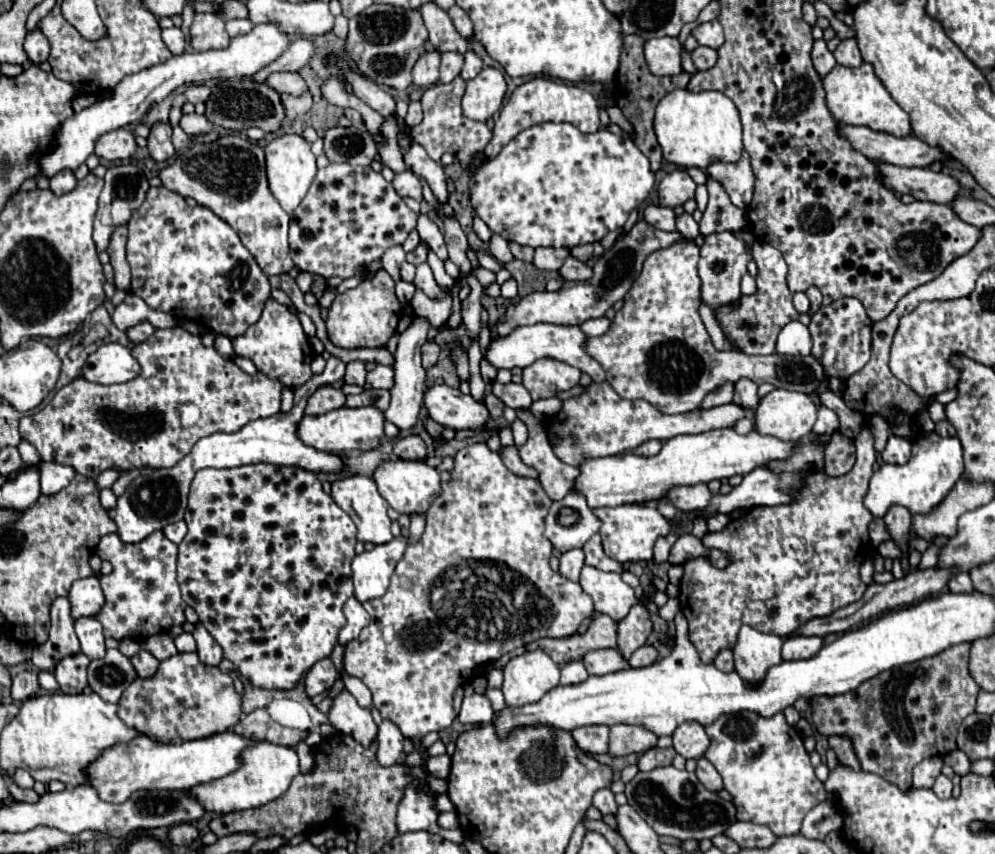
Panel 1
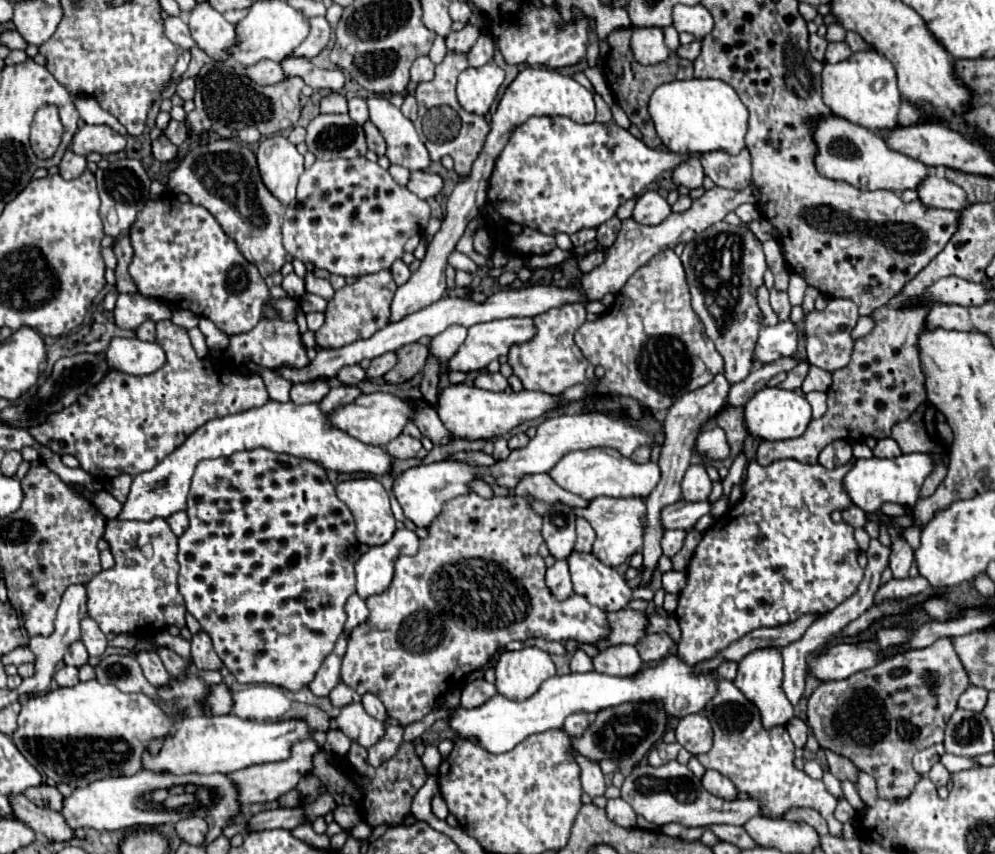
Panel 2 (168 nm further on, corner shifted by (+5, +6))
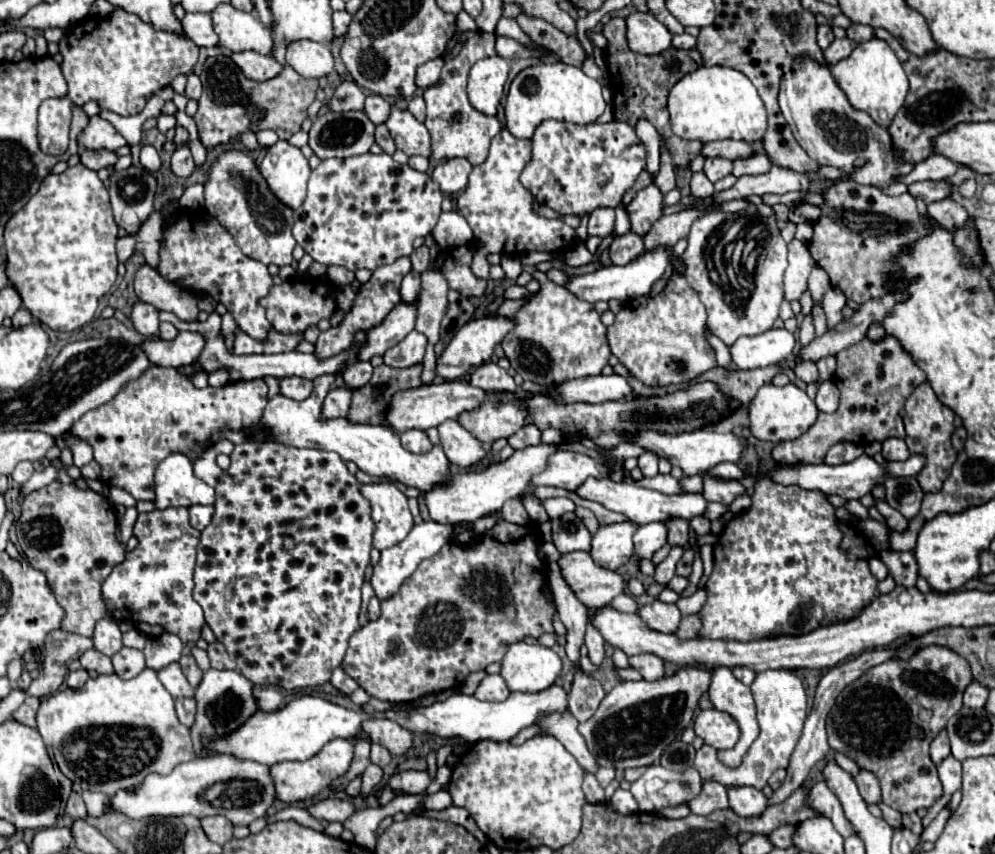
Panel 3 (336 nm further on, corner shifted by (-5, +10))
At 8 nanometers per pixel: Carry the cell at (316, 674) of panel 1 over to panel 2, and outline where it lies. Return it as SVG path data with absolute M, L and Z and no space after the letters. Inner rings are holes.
M342 633L332 654L324 660L322 668L316 672L314 680L310 682L310 690L316 694L316 696L328 696L340 682L340 664L342 664L342 656L346 652L346 647L348 644L348 634Z

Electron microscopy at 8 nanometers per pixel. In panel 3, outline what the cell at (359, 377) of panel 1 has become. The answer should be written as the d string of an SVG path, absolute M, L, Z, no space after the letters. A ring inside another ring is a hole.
M358 360L356 364L352 364L352 368L346 368L342 372L342 376L344 376L346 386L352 388L352 390L356 390L356 388L368 384L368 380L372 378L372 364Z

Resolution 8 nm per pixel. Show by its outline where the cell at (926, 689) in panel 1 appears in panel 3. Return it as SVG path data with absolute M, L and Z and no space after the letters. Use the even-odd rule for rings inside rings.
M924 646L910 660L892 658L884 664L878 664L838 694L826 718L828 744L832 750L852 758L860 768L876 774L876 778L882 782L880 786L884 804L902 814L928 808L942 796L942 784L938 780L936 766L928 756L928 746L940 734L940 730L946 728L948 718L952 718L962 708L962 694L968 684L972 684L972 680L974 678L968 662L946 646Z

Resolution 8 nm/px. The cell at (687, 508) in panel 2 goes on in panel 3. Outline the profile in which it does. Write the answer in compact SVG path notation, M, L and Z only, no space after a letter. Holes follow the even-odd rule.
M670 518L638 526L638 532L634 536L638 558L652 558L652 554L668 542L668 522Z

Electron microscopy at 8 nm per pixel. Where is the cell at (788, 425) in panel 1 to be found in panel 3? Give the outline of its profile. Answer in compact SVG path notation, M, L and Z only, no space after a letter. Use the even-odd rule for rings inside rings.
M766 384L758 390L754 400L750 402L750 430L758 440L764 442L784 442L802 436L818 418L818 408L812 398L804 390L794 384L774 386Z

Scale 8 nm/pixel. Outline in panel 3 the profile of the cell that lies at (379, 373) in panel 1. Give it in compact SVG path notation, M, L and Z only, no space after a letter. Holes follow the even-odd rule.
M412 330L402 342L392 346L384 354L384 364L394 368L408 368L412 364L420 364L426 350L426 336Z

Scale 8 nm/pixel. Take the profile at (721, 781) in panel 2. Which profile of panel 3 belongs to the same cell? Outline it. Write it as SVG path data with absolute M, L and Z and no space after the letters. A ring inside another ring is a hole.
M728 786L728 800L738 816L758 816L766 810L766 796L752 786Z

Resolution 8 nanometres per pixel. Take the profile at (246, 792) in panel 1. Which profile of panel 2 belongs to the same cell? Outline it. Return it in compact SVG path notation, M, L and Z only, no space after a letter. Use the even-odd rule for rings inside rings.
M302 740L298 744L294 744L292 748L292 756L288 760L280 760L280 762L268 762L268 764L258 764L254 768L246 768L242 772L232 772L230 778L234 780L234 784L238 786L240 792L240 802L242 804L252 804L252 802L274 802L280 796L284 796L286 792L294 790L298 786L298 782L302 780L302 776L308 776L312 770L312 758L316 752L320 752L322 748L318 746L316 740Z

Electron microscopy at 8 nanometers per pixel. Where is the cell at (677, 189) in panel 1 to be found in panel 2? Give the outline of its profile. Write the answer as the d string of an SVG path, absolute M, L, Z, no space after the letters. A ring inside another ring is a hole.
M690 158L688 162L680 164L676 170L674 170L674 182L676 184L682 184L686 186L688 190L692 188L700 188L702 182L704 182L704 168L700 164L698 158Z

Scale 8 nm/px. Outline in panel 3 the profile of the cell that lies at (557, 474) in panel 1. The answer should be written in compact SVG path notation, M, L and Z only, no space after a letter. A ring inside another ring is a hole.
M526 424L524 428L520 428L516 434L512 434L508 438L508 444L514 450L520 450L520 448L526 448L526 446L532 446L532 444L540 444L540 430L538 430L538 426Z

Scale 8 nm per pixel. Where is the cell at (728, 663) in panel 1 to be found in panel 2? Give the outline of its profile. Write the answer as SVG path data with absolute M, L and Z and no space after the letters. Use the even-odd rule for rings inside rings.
M724 662L724 664L716 670L718 678L724 678L724 680L734 680L736 672L738 672L738 664L736 664L736 662Z

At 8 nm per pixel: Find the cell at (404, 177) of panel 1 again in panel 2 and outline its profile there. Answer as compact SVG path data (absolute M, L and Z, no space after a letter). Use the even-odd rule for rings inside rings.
M412 172L408 188L420 196L420 198L432 198L436 194L442 192L444 188L444 180L440 174L432 174L432 172Z

